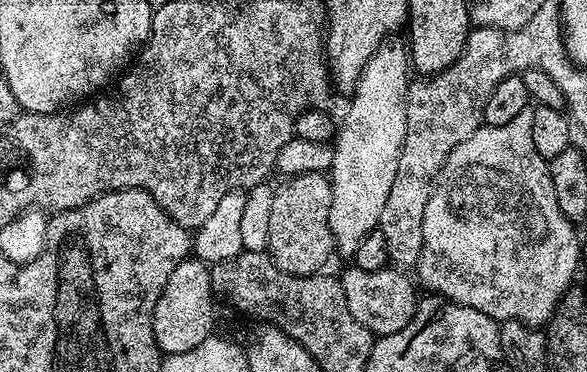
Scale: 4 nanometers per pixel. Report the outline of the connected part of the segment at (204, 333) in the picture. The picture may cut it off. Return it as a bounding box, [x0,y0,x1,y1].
[154,258,216,355]

